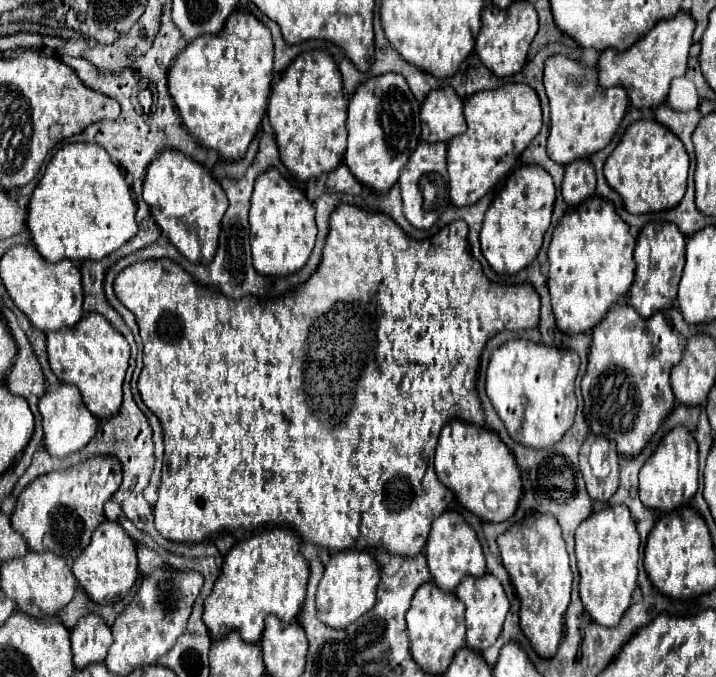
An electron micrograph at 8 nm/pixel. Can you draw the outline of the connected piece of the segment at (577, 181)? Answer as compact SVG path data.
M574 160L566 164L566 176L562 182L562 196L568 206L578 206L588 196L594 194L596 172L590 160Z

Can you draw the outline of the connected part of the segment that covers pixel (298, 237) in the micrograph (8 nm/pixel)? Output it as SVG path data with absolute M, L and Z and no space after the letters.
M270 168L256 178L250 208L250 242L256 272L262 276L286 276L306 264L316 240L314 212L314 204L306 194L288 184L278 168Z

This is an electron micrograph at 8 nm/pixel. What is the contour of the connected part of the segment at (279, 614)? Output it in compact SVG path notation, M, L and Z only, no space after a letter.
M282 528L262 530L254 533L248 540L238 542L224 557L220 576L214 584L212 594L206 598L206 604L204 604L202 620L208 626L210 636L214 640L220 640L220 636L226 636L230 630L238 630L240 636L244 636L244 640L256 644L262 636L264 618L268 614L274 614L282 622L292 622L304 604L308 576L310 576L310 568L304 556L300 554L300 538L294 532L288 532Z

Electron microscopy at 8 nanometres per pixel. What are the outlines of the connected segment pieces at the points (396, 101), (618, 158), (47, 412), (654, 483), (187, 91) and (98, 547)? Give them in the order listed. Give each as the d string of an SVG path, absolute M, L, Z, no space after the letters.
M382 74L354 90L348 106L346 128L348 150L344 160L348 168L352 168L352 174L360 184L376 192L386 192L396 184L400 170L420 142L420 102L400 74Z
M638 120L626 128L618 146L604 164L608 184L622 196L632 214L648 214L674 208L684 198L690 160L682 142L656 120Z
M62 384L56 392L46 392L38 402L40 414L42 414L42 426L44 426L44 444L46 450L56 456L64 458L72 452L78 452L84 448L96 434L98 418L92 416L92 412L82 402L80 390L74 384Z
M678 426L660 440L654 454L640 470L640 500L644 500L644 506L652 510L670 512L672 508L688 504L696 490L698 490L698 444L684 426Z
M234 12L218 34L204 34L192 40L168 70L168 90L182 116L184 126L196 142L204 148L216 150L226 160L240 160L258 132L260 120L268 106L268 92L272 84L274 46L270 30L250 12Z
M104 520L92 534L92 542L88 544L88 548L74 560L72 572L92 600L96 600L98 604L116 602L130 592L138 578L136 544L118 522Z

